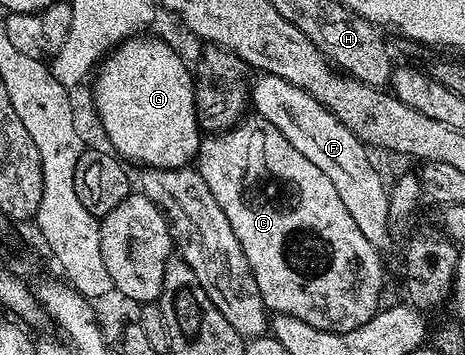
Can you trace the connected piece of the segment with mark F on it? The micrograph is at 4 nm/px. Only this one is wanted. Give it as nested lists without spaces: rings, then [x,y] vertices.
[[[265,73],[257,76],[259,79],[252,83],[248,91],[248,99],[256,110],[257,118],[268,121],[272,125],[276,125],[276,129],[280,129],[280,133],[284,133],[284,137],[288,137],[288,143],[294,149],[300,149],[300,153],[304,153],[304,157],[308,157],[308,161],[312,161],[312,165],[316,165],[316,169],[320,169],[322,173],[336,188],[340,201],[344,204],[344,209],[352,216],[359,226],[360,231],[368,241],[379,251],[385,251],[392,243],[392,224],[389,219],[388,203],[389,188],[387,182],[383,181],[379,171],[376,169],[369,153],[367,144],[359,141],[354,133],[339,118],[331,113],[326,106],[320,105],[320,101],[316,101],[316,97],[309,95],[304,89],[300,89],[296,85],[292,85],[288,81],[284,81],[284,77],[276,77],[275,75],[267,75]]]

